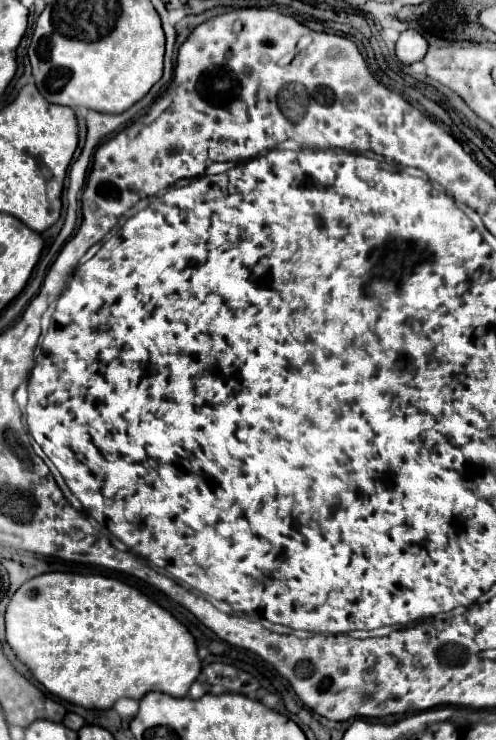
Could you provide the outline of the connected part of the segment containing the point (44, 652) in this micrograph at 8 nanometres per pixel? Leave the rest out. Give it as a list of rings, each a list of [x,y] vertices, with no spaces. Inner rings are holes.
[[[43,573],[39,577],[33,577],[31,581],[23,583],[17,593],[13,595],[7,613],[5,613],[5,625],[7,625],[7,643],[11,645],[11,649],[17,653],[17,657],[29,667],[29,671],[33,673],[33,677],[53,695],[87,707],[87,709],[109,709],[113,707],[113,703],[121,697],[131,697],[131,699],[141,699],[145,693],[149,691],[161,691],[167,693],[171,697],[185,697],[189,687],[193,685],[193,681],[199,677],[201,673],[201,661],[197,657],[197,645],[193,635],[187,631],[185,625],[181,625],[167,609],[163,609],[161,605],[157,605],[153,599],[149,599],[145,593],[141,593],[139,589],[113,579],[113,577],[103,577],[103,575],[79,575],[79,573]]]

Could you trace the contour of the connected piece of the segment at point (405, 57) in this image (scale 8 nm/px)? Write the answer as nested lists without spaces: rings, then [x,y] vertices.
[[[407,29],[407,31],[403,31],[401,37],[399,37],[399,41],[397,41],[397,45],[395,45],[395,53],[397,53],[399,61],[411,65],[411,63],[421,61],[421,59],[425,57],[427,47],[429,47],[429,45],[427,45],[425,37],[423,37],[419,31]]]

